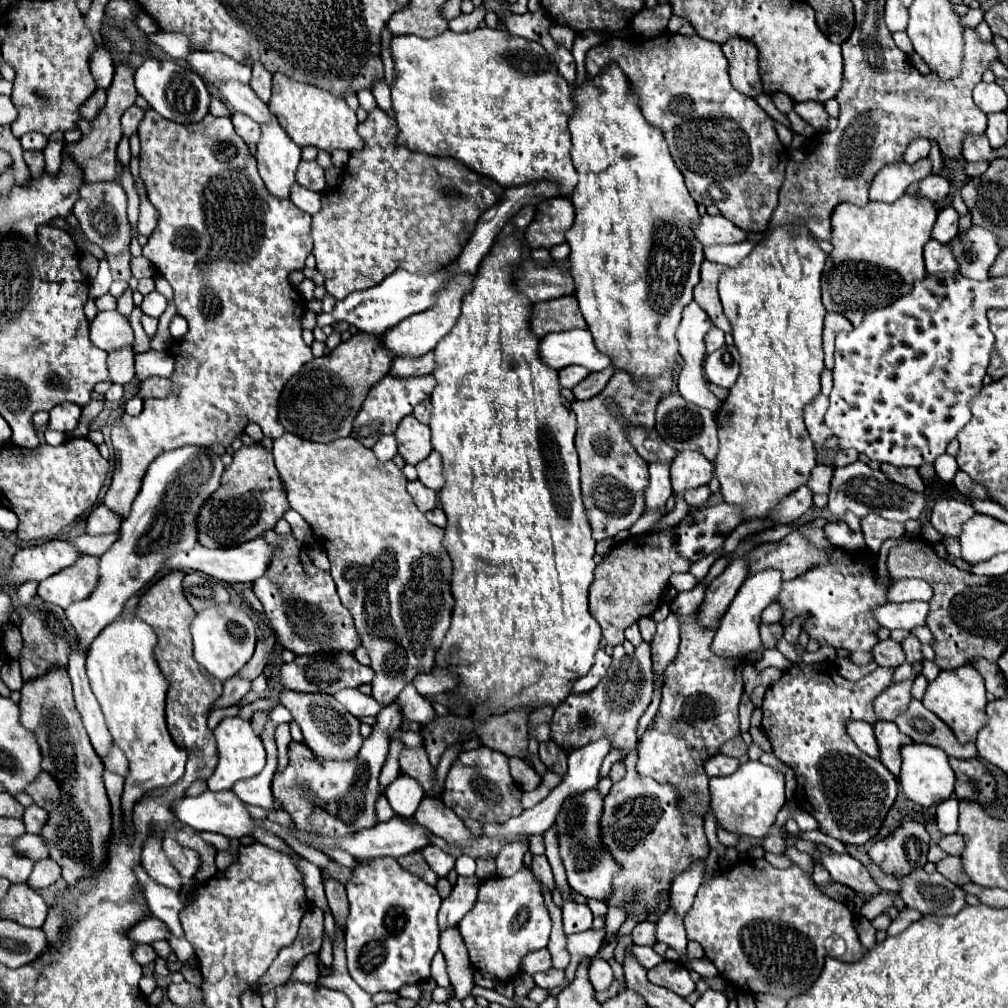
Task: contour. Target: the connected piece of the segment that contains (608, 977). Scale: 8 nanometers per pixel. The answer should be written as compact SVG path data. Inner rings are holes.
M594 959L592 961L592 965L588 969L588 977L590 977L590 983L596 991L606 991L610 987L610 983L614 981L612 967L604 959Z

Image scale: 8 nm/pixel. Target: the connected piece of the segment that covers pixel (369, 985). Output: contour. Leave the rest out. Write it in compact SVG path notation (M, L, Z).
M394 857L362 861L364 865L352 871L352 879L346 883L350 913L346 921L346 957L352 979L370 995L380 991L398 991L406 983L420 983L430 977L430 961L438 951L438 909L440 895L434 887L426 885L420 877L408 873L398 865Z

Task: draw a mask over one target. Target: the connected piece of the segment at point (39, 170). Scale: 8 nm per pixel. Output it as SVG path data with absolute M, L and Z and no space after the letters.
M24 151L23 158L33 179L37 179L43 174L45 161L42 151Z

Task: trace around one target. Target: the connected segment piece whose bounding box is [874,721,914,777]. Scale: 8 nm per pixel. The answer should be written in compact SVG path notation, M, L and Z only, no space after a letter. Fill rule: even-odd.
M878 721L874 725L874 733L880 745L880 761L888 767L890 773L898 777L900 765L902 765L900 747L906 743L914 743L914 741L908 735L902 735L902 731L898 731L898 725L892 721Z

